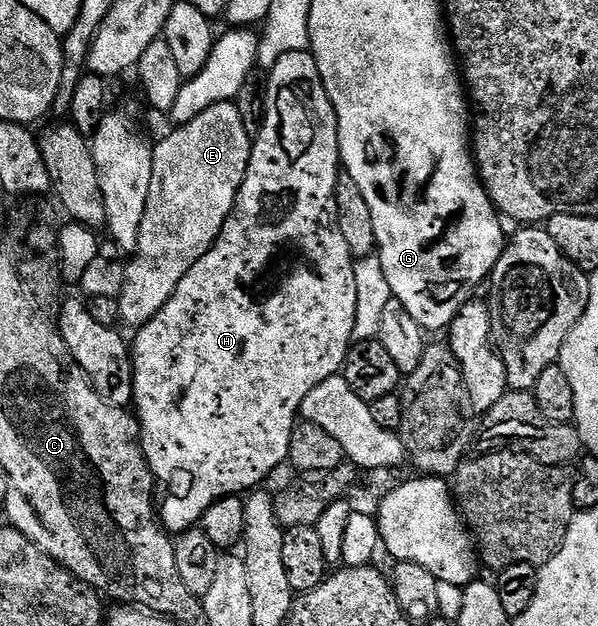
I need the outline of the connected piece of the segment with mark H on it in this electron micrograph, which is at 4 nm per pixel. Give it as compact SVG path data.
M311 50L286 53L282 57L278 57L278 61L273 65L271 71L268 72L268 100L266 101L266 109L264 110L264 121L260 125L259 135L255 136L252 144L252 156L250 157L250 165L248 166L248 175L244 178L244 184L238 193L234 209L230 213L230 217L226 221L226 225L222 229L219 239L216 240L216 244L206 253L206 257L202 257L202 261L198 261L198 265L194 265L194 269L190 269L190 273L186 273L186 277L182 277L182 281L178 285L178 289L174 289L170 301L166 301L166 305L162 305L160 312L146 326L139 328L135 332L136 340L133 338L130 343L134 414L140 425L140 442L144 448L144 456L148 459L148 467L152 470L159 490L160 487L164 490L164 496L161 499L159 496L158 499L158 518L164 530L169 533L183 533L193 530L206 513L206 509L210 509L210 505L214 501L225 499L228 495L240 495L241 493L248 493L253 489L259 488L263 484L260 482L271 471L278 470L283 463L287 464L289 462L288 450L290 449L290 437L292 436L292 430L297 425L302 401L306 401L310 389L322 385L322 381L326 381L330 377L341 374L344 362L348 356L348 348L354 342L352 337L354 333L354 313L358 310L358 289L354 286L354 269L356 268L356 264L354 257L350 253L350 249L346 245L346 237L342 237L342 229L340 228L340 220L338 218L338 205L336 204L336 182L340 180L342 174L341 167L336 110L326 93L326 89L322 85L322 77L318 73L318 65L314 61Z

